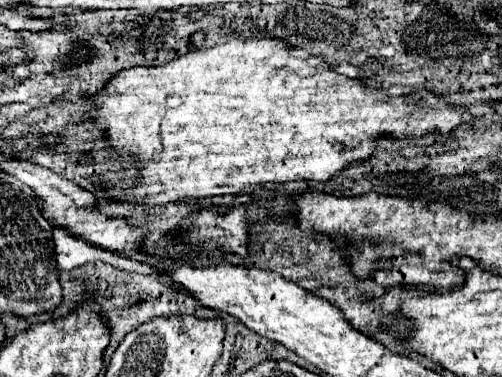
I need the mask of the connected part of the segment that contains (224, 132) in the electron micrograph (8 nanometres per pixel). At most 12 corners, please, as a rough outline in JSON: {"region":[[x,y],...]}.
{"region":[[272,36],[128,68],[92,98],[168,204],[328,182],[382,136],[472,124]]}

